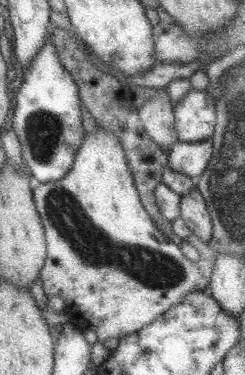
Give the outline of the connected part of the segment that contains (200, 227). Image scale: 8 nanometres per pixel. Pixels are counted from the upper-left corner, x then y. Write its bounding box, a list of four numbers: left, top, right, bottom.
[180,184,212,243]

